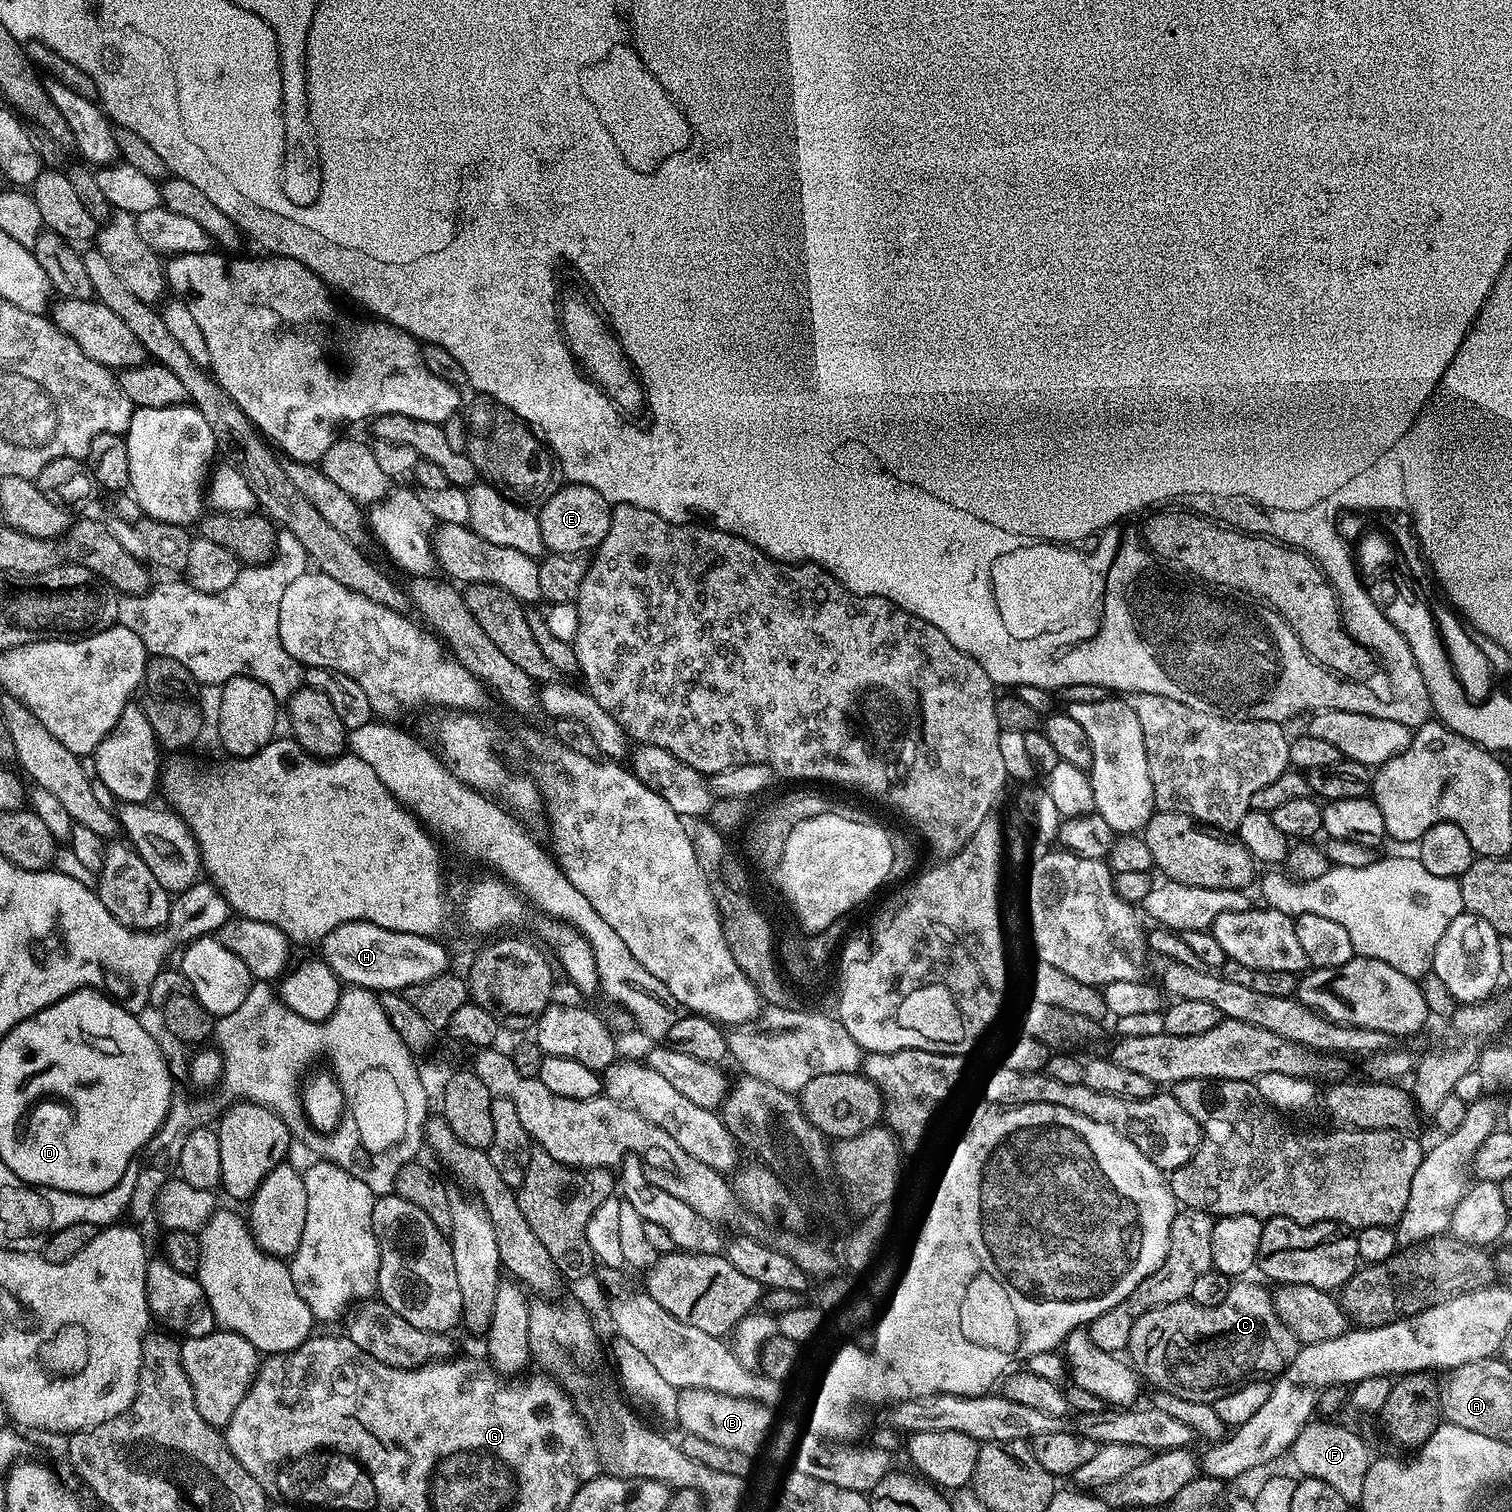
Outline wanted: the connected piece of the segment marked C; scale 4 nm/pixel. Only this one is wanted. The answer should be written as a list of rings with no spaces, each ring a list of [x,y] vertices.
[[[1236,1282],[1231,1285],[1226,1294],[1226,1298],[1222,1302],[1218,1302],[1218,1306],[1198,1306],[1193,1304],[1191,1299],[1182,1302],[1174,1302],[1170,1306],[1162,1306],[1150,1310],[1146,1314],[1142,1314],[1142,1318],[1138,1318],[1138,1322],[1134,1322],[1134,1330],[1130,1330],[1130,1342],[1128,1343],[1126,1352],[1130,1357],[1130,1364],[1143,1379],[1148,1379],[1153,1384],[1153,1389],[1163,1390],[1170,1393],[1171,1396],[1178,1398],[1186,1398],[1190,1402],[1202,1402],[1203,1404],[1214,1403],[1218,1398],[1222,1398],[1226,1394],[1230,1394],[1233,1386],[1239,1385],[1241,1382],[1247,1382],[1253,1378],[1275,1378],[1284,1371],[1286,1366],[1290,1366],[1290,1362],[1296,1357],[1302,1345],[1297,1340],[1289,1328],[1278,1318],[1276,1308],[1272,1305],[1272,1299],[1269,1293],[1264,1293],[1256,1284],[1240,1284],[1244,1282]]]

